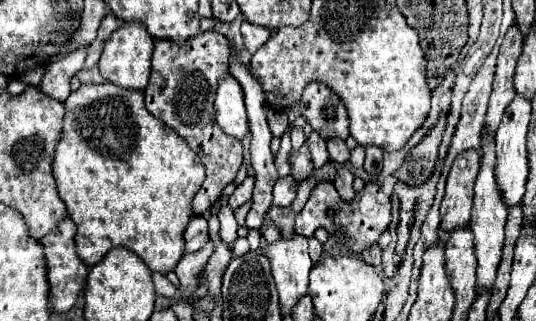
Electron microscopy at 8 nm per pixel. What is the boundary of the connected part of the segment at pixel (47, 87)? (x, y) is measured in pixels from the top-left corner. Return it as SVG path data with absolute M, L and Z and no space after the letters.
M89 46L85 48L79 48L75 52L71 52L69 56L61 58L59 62L53 62L45 68L45 74L39 82L39 90L55 100L65 100L71 90L69 90L69 80L83 68L83 62L85 62L85 56L87 56L87 50Z

